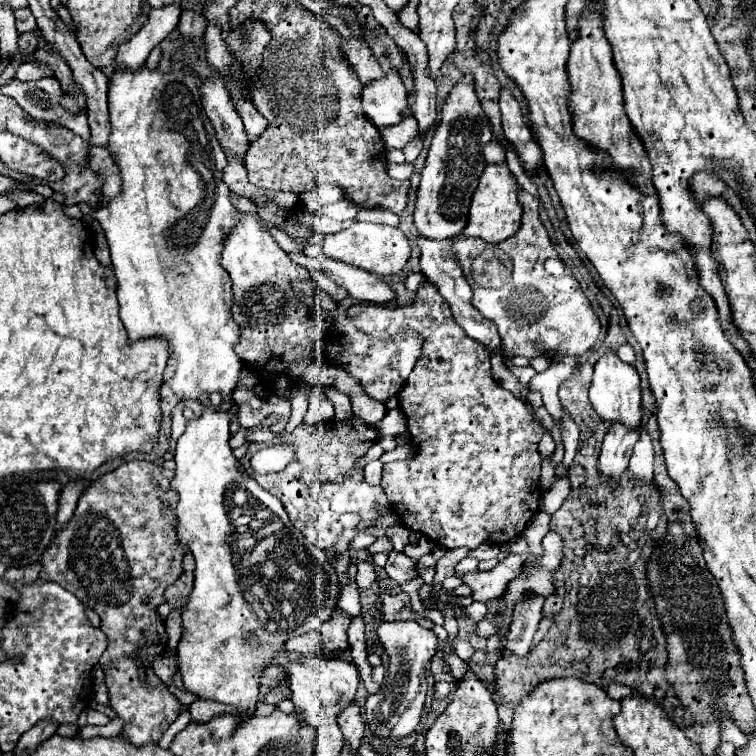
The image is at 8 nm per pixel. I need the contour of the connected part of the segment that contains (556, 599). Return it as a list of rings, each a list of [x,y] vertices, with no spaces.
[[[554,590],[554,594],[548,596],[546,602],[544,602],[544,614],[558,614],[560,608],[562,608],[562,598],[560,598],[558,592]]]

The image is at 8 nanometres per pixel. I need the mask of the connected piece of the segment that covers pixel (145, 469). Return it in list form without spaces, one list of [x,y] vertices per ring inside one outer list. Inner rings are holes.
[[[144,460],[124,462],[118,470],[96,478],[82,492],[74,516],[58,530],[40,560],[40,578],[44,578],[44,582],[54,582],[64,590],[74,592],[82,604],[90,604],[100,616],[100,628],[108,636],[108,648],[100,658],[100,666],[106,674],[110,706],[124,720],[122,734],[136,746],[158,742],[164,730],[180,714],[180,702],[174,700],[166,684],[152,670],[154,658],[168,648],[168,634],[164,620],[158,614],[158,606],[166,602],[166,588],[180,578],[182,558],[186,554],[176,536],[176,516],[172,516],[172,508],[176,508],[176,492],[170,488],[172,478],[172,470]]]

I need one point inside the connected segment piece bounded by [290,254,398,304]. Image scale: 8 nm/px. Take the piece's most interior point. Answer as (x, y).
(362, 285)

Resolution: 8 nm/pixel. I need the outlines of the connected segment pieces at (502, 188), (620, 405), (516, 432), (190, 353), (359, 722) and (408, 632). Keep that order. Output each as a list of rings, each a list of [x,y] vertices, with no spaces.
[[[506,162],[488,164],[484,168],[484,172],[480,176],[480,184],[472,196],[468,224],[464,228],[464,234],[472,236],[472,238],[482,238],[488,244],[502,242],[502,240],[510,238],[512,234],[516,234],[520,228],[520,220],[522,220],[522,206],[518,202],[520,190],[522,188],[520,188],[518,180],[514,178],[514,174],[510,172]]]
[[[608,350],[604,356],[598,358],[598,362],[594,366],[592,386],[590,386],[590,402],[592,402],[594,410],[598,412],[598,416],[608,424],[622,422],[630,428],[640,426],[640,420],[642,420],[640,376],[632,364],[626,364],[616,356],[616,350]]]
[[[426,284],[418,290],[418,300],[414,306],[408,306],[408,308],[380,308],[380,306],[352,306],[350,312],[348,312],[348,318],[354,322],[356,328],[368,332],[370,336],[378,336],[378,338],[386,338],[390,332],[396,332],[396,330],[402,330],[402,328],[414,328],[422,334],[424,338],[424,346],[422,346],[422,356],[418,358],[410,378],[406,380],[402,392],[400,392],[400,408],[402,412],[406,414],[406,420],[408,420],[408,436],[412,438],[412,444],[416,446],[416,456],[412,460],[406,460],[406,462],[390,462],[390,464],[384,464],[384,470],[382,470],[382,482],[380,486],[386,490],[388,498],[390,498],[390,504],[396,508],[396,514],[400,516],[400,520],[414,532],[420,532],[424,536],[428,536],[430,540],[434,540],[438,546],[444,546],[444,548],[458,548],[458,546],[466,546],[466,548],[476,548],[484,542],[492,542],[492,544],[504,544],[504,542],[510,542],[512,538],[520,536],[522,530],[526,528],[528,520],[532,520],[532,516],[538,512],[538,506],[540,506],[540,490],[538,490],[538,480],[540,480],[540,452],[538,452],[538,442],[542,438],[542,426],[538,426],[538,422],[532,420],[532,416],[528,414],[526,406],[522,400],[514,398],[508,390],[500,388],[494,378],[490,376],[490,354],[488,350],[478,342],[478,340],[472,340],[470,336],[464,336],[464,330],[456,324],[456,320],[452,320],[452,312],[448,308],[448,304],[444,304],[444,298],[440,296],[440,292],[436,292],[436,288],[432,284]]]
[[[142,64],[136,72],[128,72],[126,68],[118,68],[110,78],[108,108],[110,108],[110,122],[112,122],[110,154],[112,154],[116,166],[120,168],[122,194],[118,198],[106,202],[106,206],[96,210],[94,216],[102,224],[106,238],[108,238],[108,246],[110,246],[110,254],[112,254],[112,266],[114,266],[114,272],[118,278],[120,320],[128,332],[130,342],[136,342],[140,338],[150,338],[150,336],[166,336],[168,338],[170,352],[176,352],[176,374],[168,382],[168,386],[176,394],[182,396],[182,402],[184,400],[198,400],[202,394],[212,394],[212,392],[222,392],[222,396],[226,398],[234,390],[234,386],[240,378],[242,360],[234,352],[234,346],[238,344],[238,326],[230,314],[232,284],[230,284],[226,270],[220,266],[220,254],[222,254],[224,240],[226,240],[228,232],[238,224],[238,220],[236,220],[236,208],[232,206],[232,202],[228,198],[228,194],[230,194],[228,186],[222,180],[222,170],[228,164],[226,156],[224,156],[224,152],[222,152],[222,148],[214,136],[214,130],[212,130],[212,124],[208,122],[208,116],[204,116],[204,108],[200,108],[200,80],[192,74],[186,74],[184,68],[180,68],[180,64],[170,64],[170,72],[162,72],[158,66],[148,68],[146,64]]]
[[[352,700],[352,704],[348,704],[348,708],[344,708],[340,712],[338,724],[340,724],[344,740],[350,744],[350,748],[358,750],[360,740],[364,736],[364,718],[362,718],[362,708],[358,706],[356,700]]]
[[[400,620],[400,622],[382,622],[378,628],[378,642],[388,654],[388,680],[386,684],[382,684],[378,694],[368,696],[366,720],[368,728],[372,730],[372,736],[400,740],[404,736],[410,736],[420,722],[424,698],[428,692],[426,666],[436,654],[438,636],[428,628],[422,628],[414,620]]]

